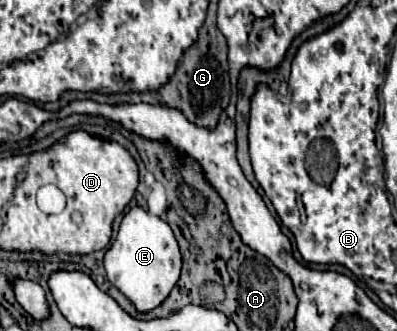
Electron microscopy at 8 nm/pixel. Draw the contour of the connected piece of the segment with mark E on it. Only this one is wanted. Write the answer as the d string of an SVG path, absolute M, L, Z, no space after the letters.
M130 207L122 217L116 239L104 253L108 281L118 287L138 311L150 311L158 307L174 289L180 277L180 267L182 257L170 225L156 215L150 215L142 207Z

